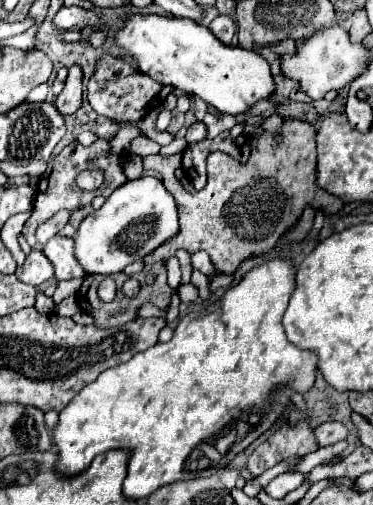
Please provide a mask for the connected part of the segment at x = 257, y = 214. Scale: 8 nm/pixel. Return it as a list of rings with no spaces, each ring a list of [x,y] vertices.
[[[286,118],[280,132],[284,134],[284,140],[278,146],[274,146],[272,142],[272,132],[264,132],[262,136],[254,138],[252,152],[246,164],[216,158],[216,188],[214,162],[208,162],[208,184],[206,188],[194,194],[188,194],[174,175],[175,170],[181,167],[181,154],[171,156],[154,154],[143,158],[145,170],[155,168],[162,172],[164,186],[170,192],[174,192],[180,216],[178,236],[162,244],[150,256],[146,256],[144,264],[168,262],[168,258],[172,258],[180,248],[186,252],[204,250],[210,254],[210,260],[218,276],[232,274],[244,258],[270,250],[282,236],[282,232],[288,230],[300,218],[306,204],[322,208],[328,214],[338,212],[344,206],[344,202],[316,184],[314,126],[302,120]]]

